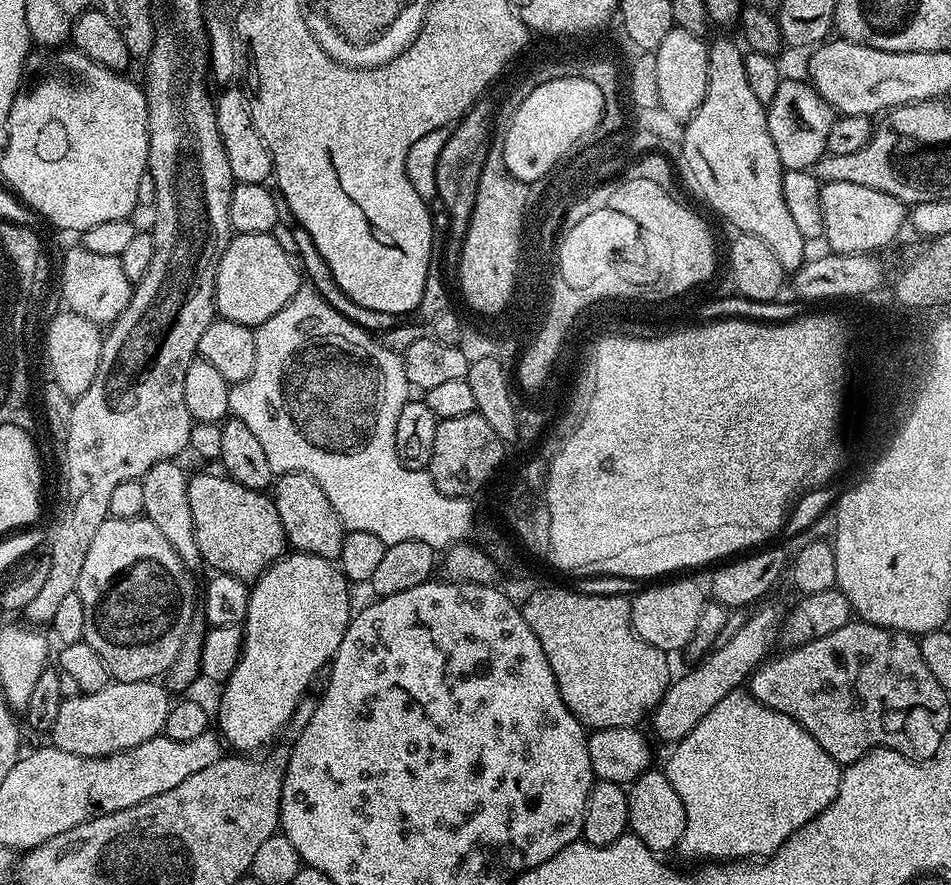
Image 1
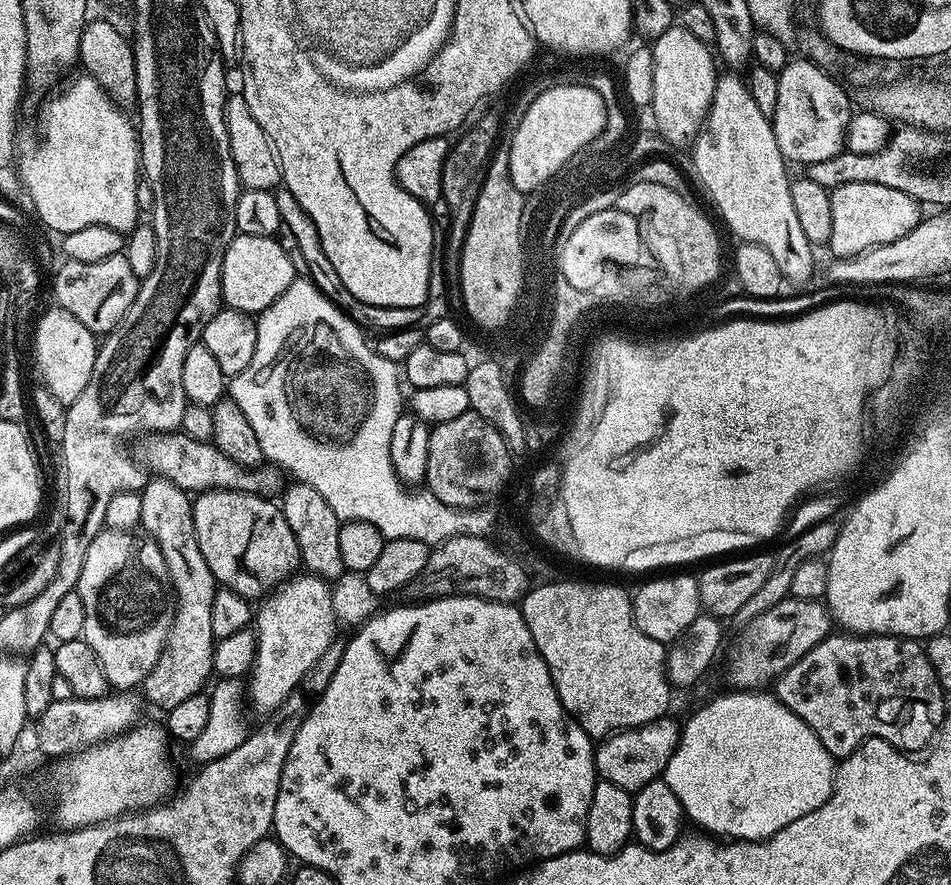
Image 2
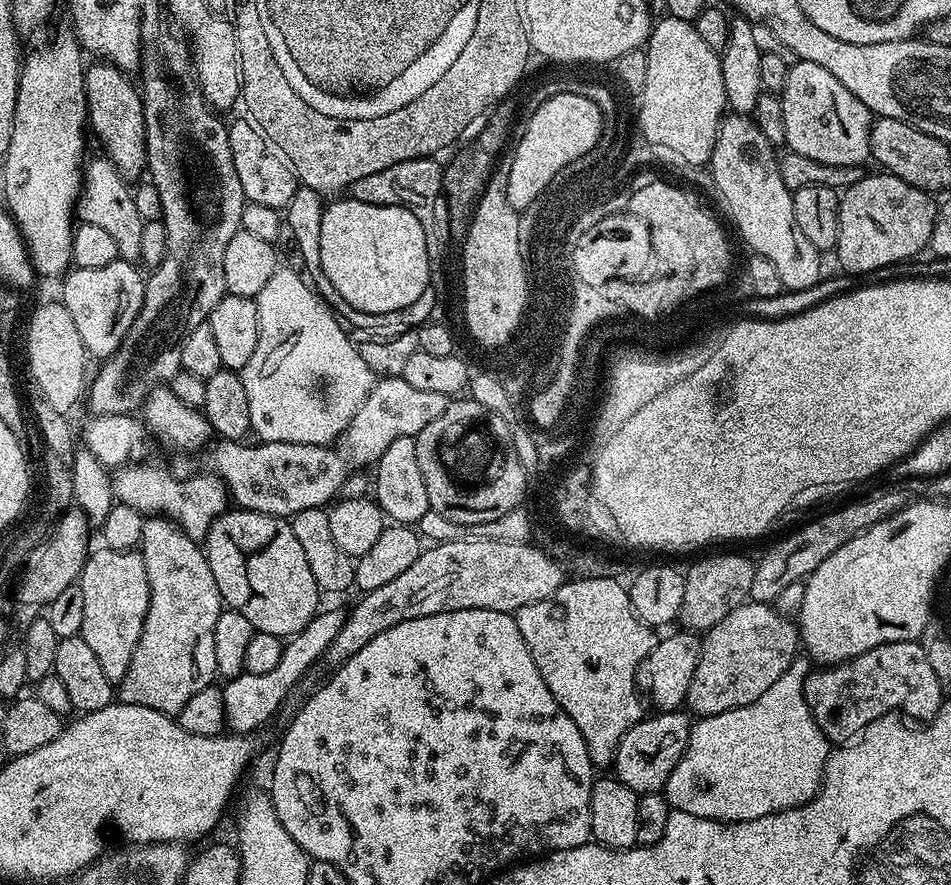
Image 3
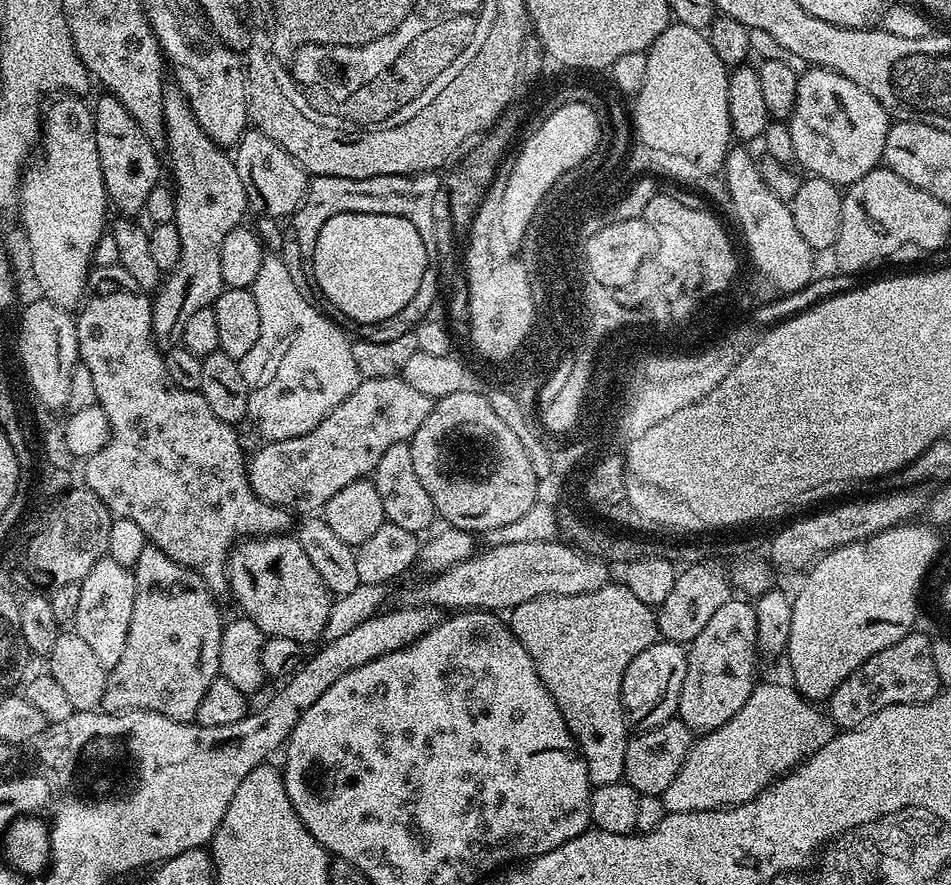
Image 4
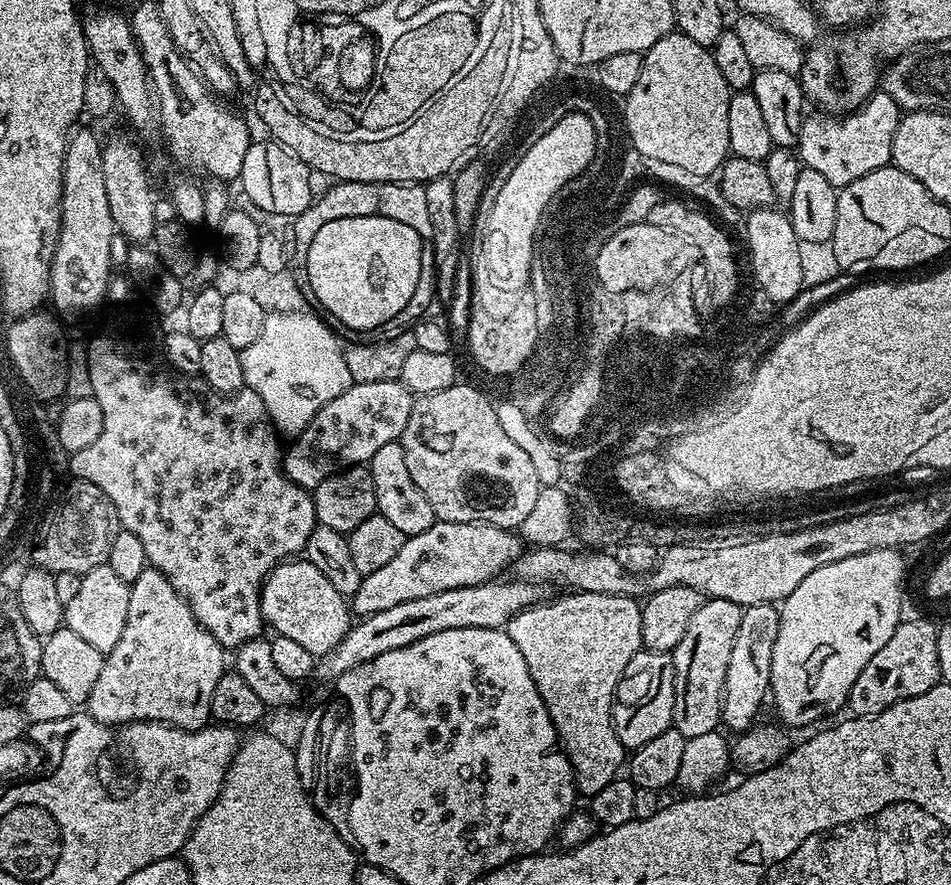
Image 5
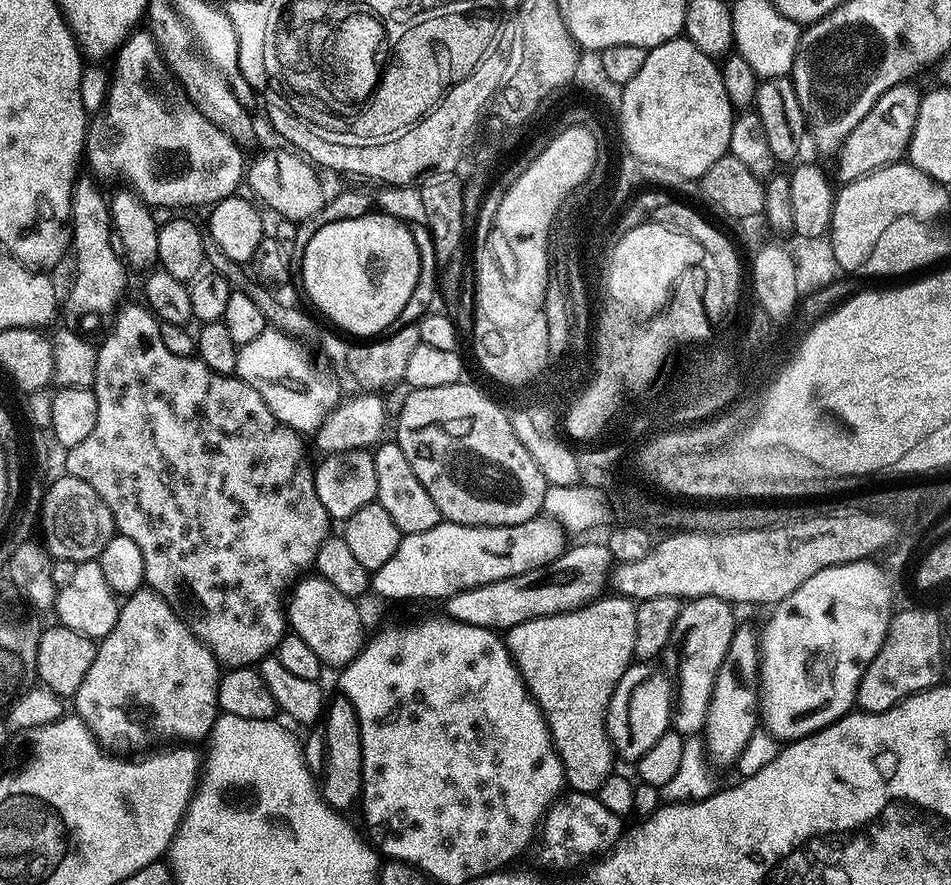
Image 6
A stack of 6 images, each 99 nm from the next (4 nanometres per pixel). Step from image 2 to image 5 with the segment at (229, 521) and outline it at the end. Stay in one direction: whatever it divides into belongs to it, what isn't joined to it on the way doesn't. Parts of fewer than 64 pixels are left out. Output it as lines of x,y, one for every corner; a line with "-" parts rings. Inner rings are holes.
289,558
265,578
260,588
260,609
265,625
277,636
299,642
317,658
324,656
352,629
354,613
349,601
307,558

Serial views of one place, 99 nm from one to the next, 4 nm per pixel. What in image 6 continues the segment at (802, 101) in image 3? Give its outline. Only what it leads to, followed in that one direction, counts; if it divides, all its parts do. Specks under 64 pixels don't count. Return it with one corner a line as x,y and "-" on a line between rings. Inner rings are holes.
905,82
886,90
886,94
882,94
878,102
874,102
870,114
866,114
866,118
862,118
862,122
858,122
854,130
850,130
838,153
841,181
847,182
868,176
871,172
885,168
887,164
897,163
907,153
908,143
912,141
914,134
921,98
921,93
915,92
912,86
911,83

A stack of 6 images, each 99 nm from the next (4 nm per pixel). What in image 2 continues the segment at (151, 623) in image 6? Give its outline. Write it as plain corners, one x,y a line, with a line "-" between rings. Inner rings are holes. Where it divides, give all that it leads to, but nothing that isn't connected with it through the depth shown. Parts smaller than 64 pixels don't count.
159,478
149,479
140,492
140,497
140,528
156,541
166,562
171,595
176,595
176,613
171,613
164,648
142,685
145,698
154,707
167,710
201,692
205,687
203,684
209,683
208,675
213,675
214,637
210,630
210,606
214,606
214,594
218,585
214,574
210,574
210,566
206,566
206,558
202,558
202,550
198,550
192,517
193,497
174,486
174,482

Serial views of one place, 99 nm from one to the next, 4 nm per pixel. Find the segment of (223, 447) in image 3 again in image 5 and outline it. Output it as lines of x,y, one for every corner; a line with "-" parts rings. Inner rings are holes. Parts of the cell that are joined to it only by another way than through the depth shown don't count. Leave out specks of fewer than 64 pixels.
399,380
353,383
338,398
326,402
306,426
306,430
287,445
282,456
284,473
298,486
314,490
327,476
345,468
367,465
386,442
399,440
410,422
413,393

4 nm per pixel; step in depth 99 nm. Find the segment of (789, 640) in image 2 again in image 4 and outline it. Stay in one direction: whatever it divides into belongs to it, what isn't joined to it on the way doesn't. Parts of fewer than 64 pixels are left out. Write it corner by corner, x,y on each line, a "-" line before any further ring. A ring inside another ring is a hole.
729,598
702,626
702,634
687,645
686,651
686,678
682,678
682,694
676,707
678,719
693,734
713,732
746,706
758,683
752,673
752,652
754,656
757,651
755,607
747,599

